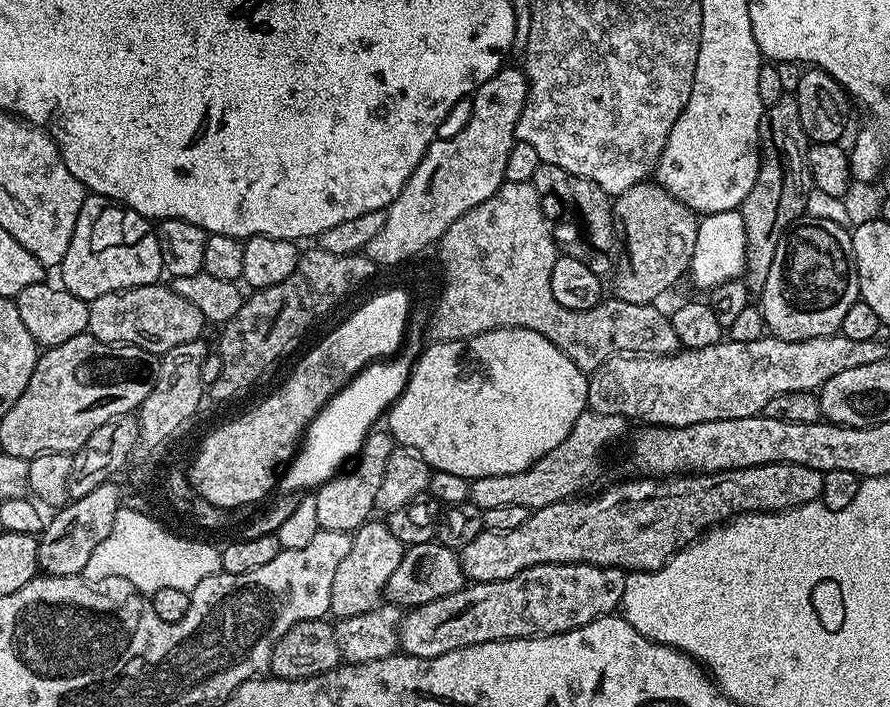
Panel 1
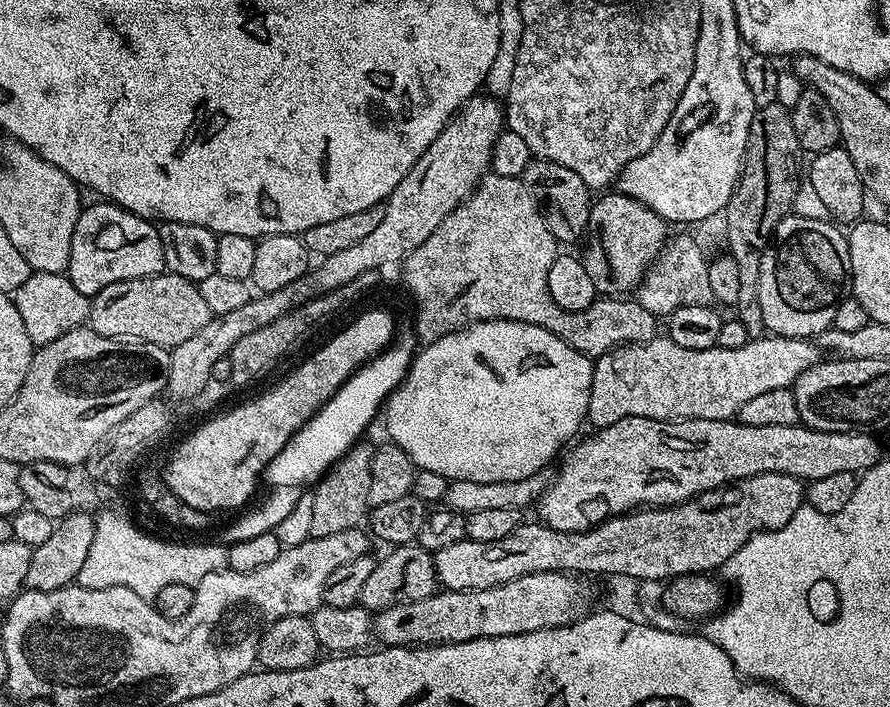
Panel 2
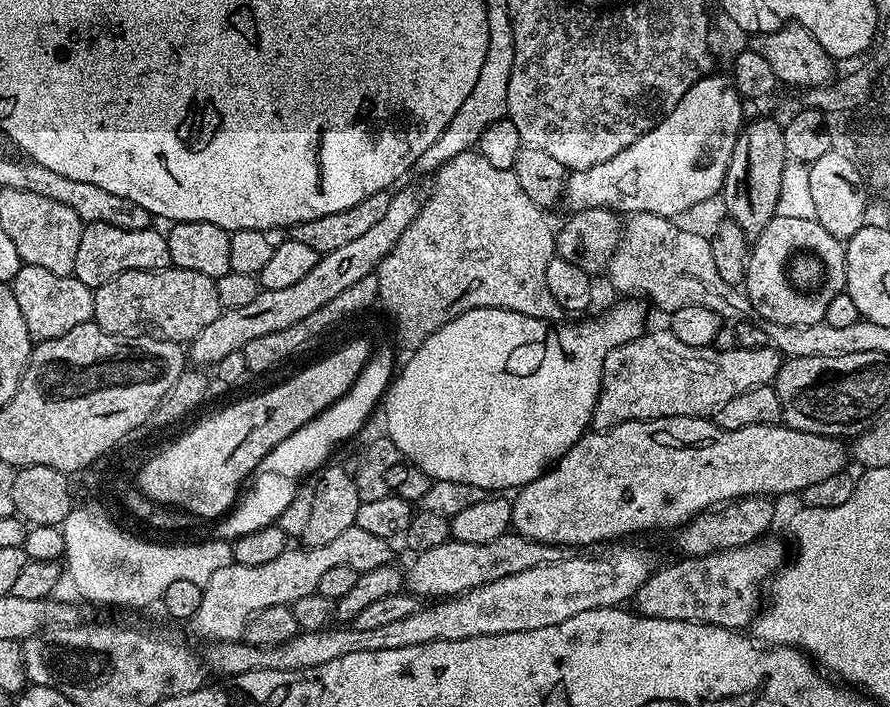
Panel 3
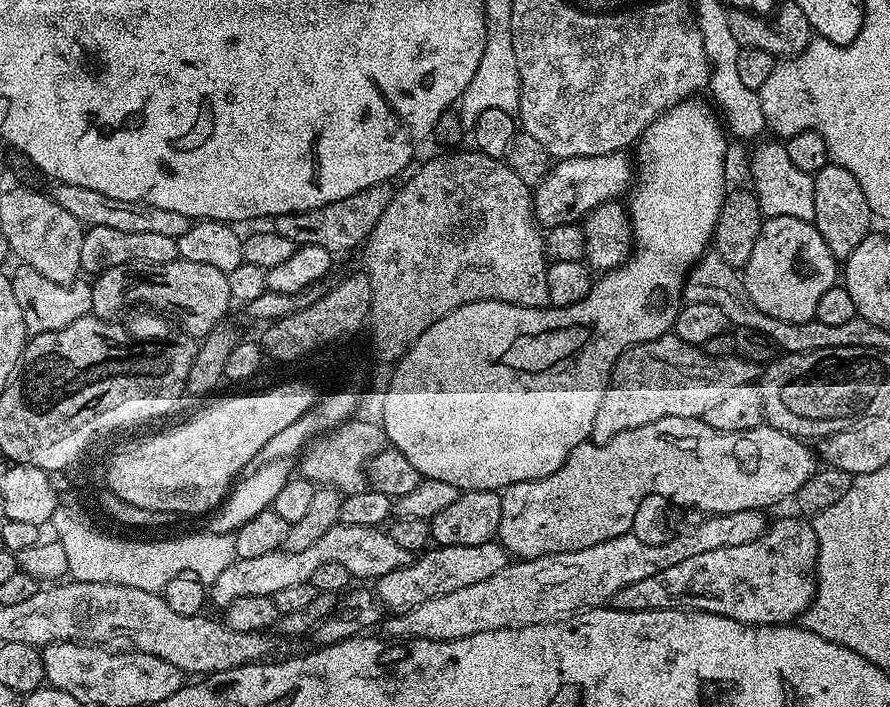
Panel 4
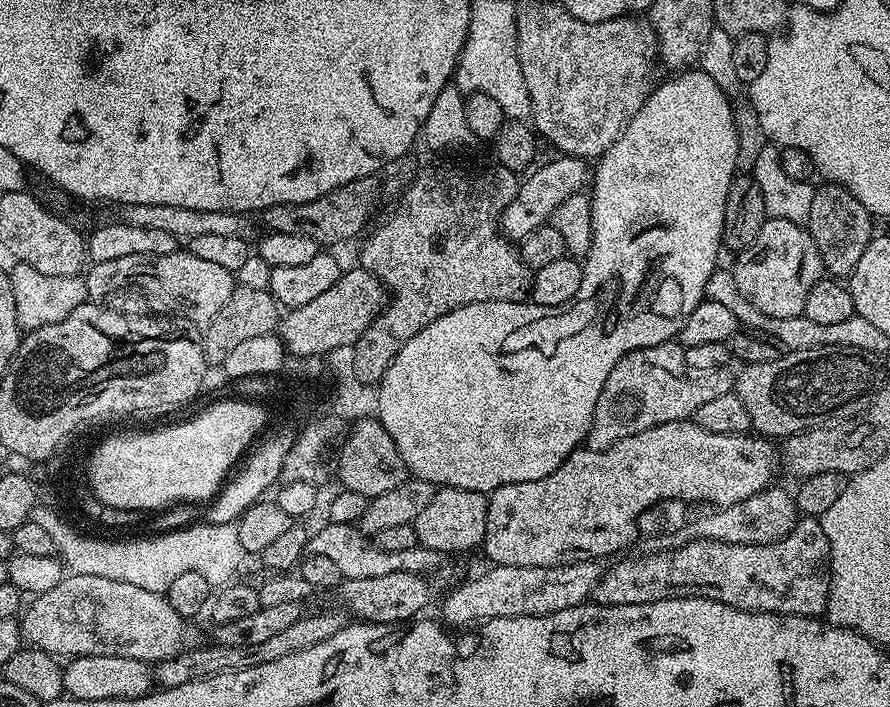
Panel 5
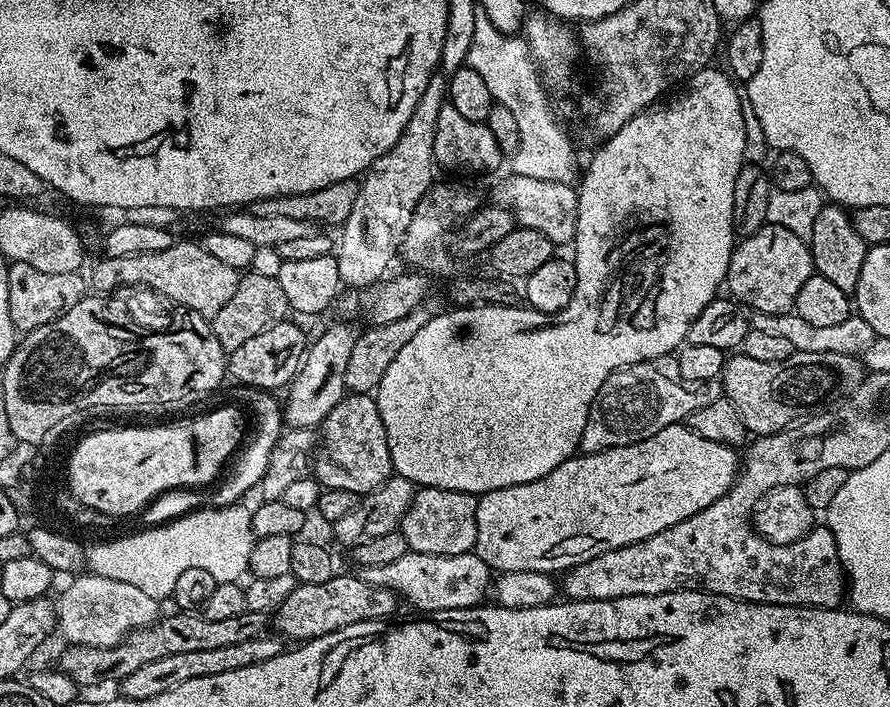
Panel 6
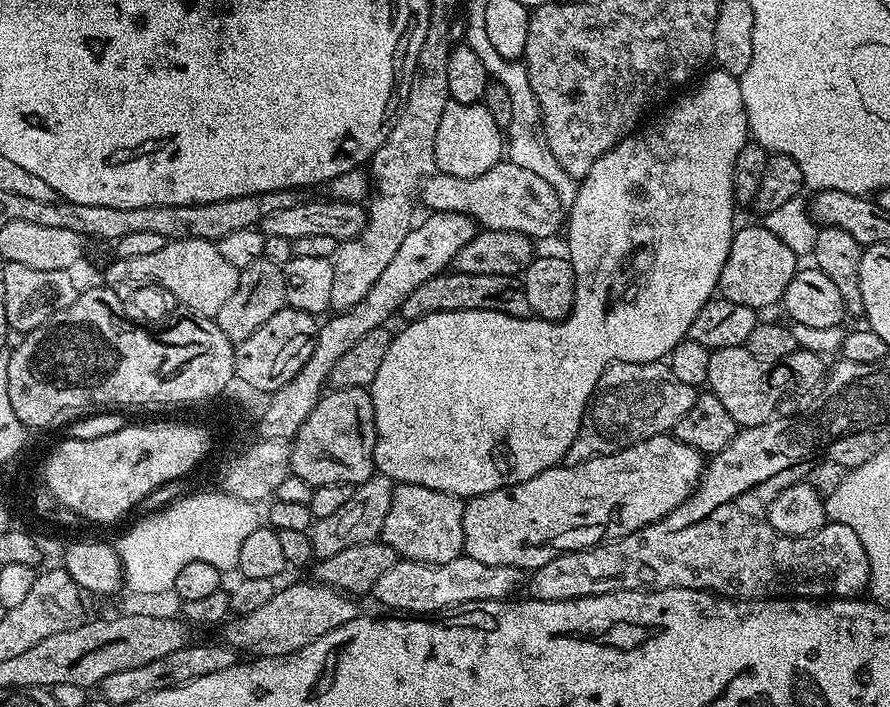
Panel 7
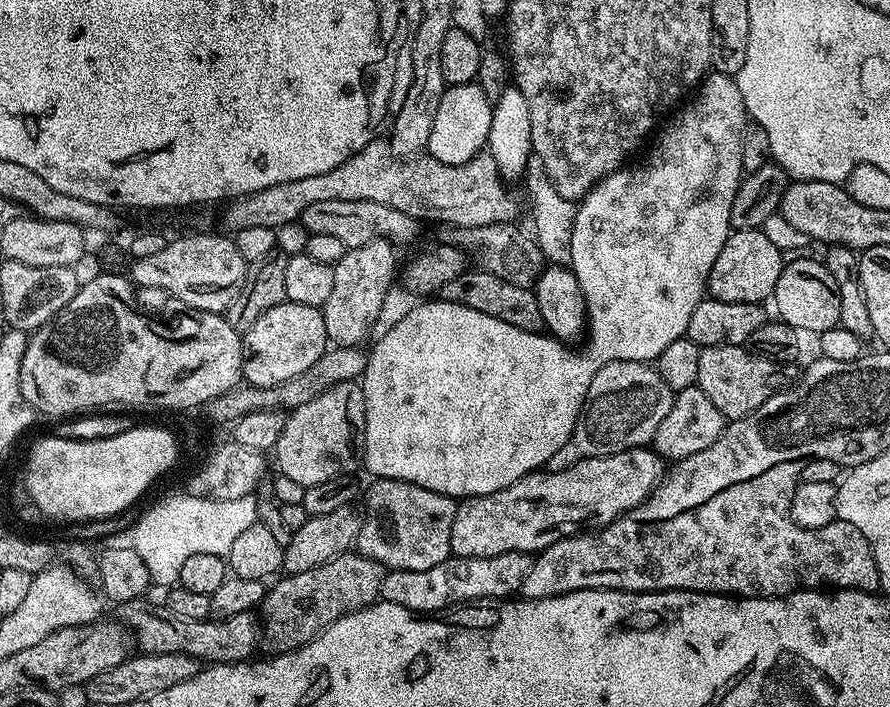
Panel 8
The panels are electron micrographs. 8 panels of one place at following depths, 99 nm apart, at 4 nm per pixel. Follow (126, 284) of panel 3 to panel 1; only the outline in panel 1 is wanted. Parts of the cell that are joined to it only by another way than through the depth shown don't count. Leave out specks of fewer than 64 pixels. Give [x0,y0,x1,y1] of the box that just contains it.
[87,282,206,354]

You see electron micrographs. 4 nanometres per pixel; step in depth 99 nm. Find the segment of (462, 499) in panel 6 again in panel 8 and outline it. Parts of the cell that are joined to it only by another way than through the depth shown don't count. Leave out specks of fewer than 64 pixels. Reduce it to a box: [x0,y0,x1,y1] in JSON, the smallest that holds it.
[355,480,457,570]

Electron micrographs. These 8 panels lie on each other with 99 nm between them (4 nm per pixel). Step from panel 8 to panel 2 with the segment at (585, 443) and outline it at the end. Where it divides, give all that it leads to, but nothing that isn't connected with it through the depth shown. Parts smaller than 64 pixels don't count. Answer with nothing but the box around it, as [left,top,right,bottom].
[587,334,822,429]

